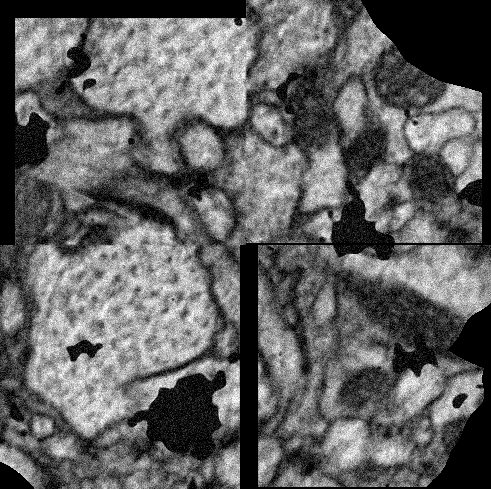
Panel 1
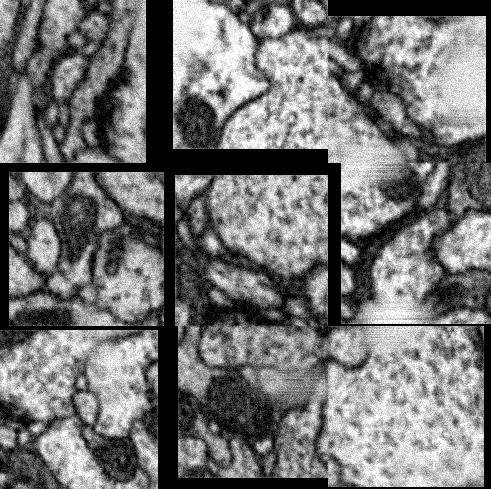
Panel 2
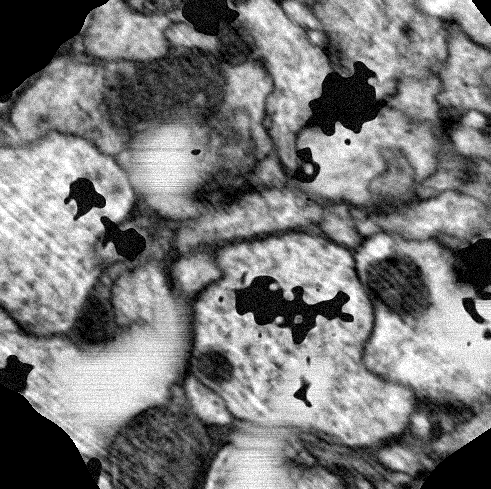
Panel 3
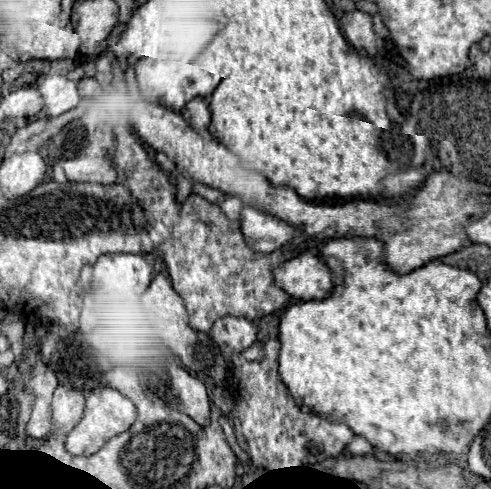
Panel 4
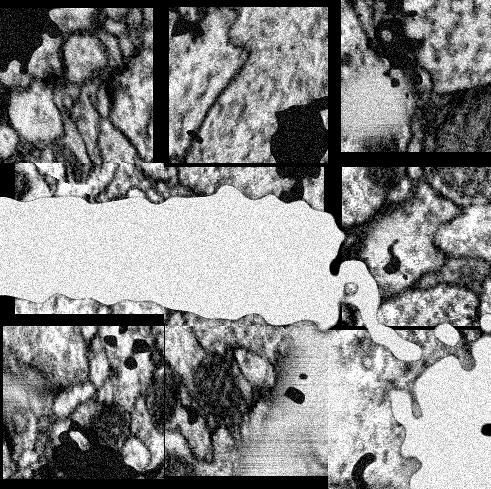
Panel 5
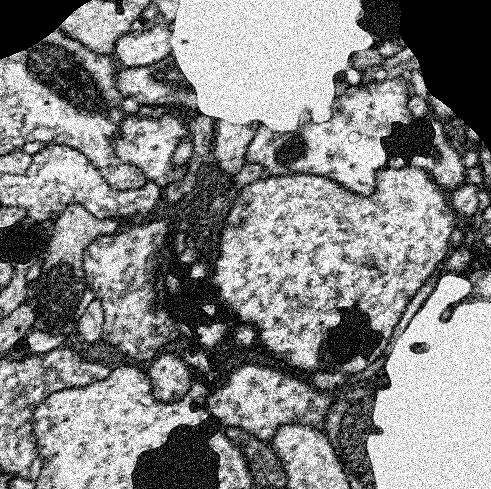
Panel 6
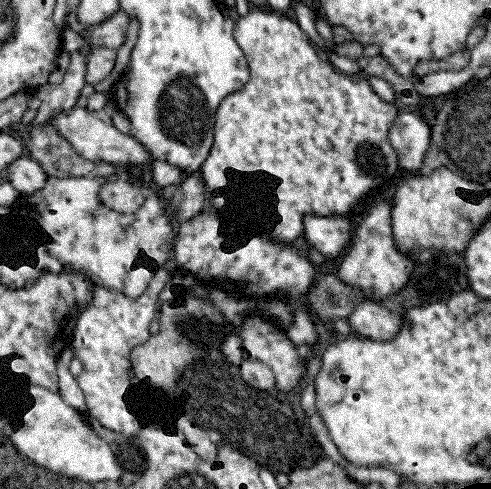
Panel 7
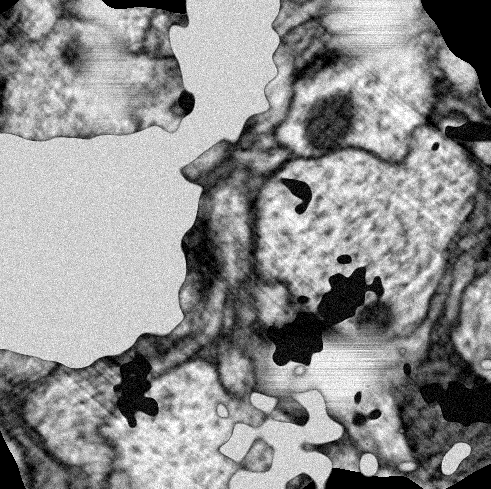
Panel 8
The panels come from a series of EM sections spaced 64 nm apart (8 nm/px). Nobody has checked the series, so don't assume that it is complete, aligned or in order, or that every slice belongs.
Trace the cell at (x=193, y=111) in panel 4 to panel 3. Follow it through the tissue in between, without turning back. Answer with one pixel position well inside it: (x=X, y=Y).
(x=337, y=224)

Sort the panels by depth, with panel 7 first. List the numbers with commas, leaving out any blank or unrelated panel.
7, 3, 8, 2, 6, 5, 1, 4

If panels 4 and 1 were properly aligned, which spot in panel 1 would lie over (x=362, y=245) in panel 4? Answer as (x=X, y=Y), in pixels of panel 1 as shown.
(x=145, y=159)

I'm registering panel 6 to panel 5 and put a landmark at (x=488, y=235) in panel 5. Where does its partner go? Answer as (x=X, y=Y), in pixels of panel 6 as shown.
(x=311, y=477)

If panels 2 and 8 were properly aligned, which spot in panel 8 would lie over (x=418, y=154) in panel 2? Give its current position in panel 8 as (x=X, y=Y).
(x=434, y=325)

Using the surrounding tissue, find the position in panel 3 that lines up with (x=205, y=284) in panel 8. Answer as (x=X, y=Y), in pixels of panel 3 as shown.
(x=204, y=196)

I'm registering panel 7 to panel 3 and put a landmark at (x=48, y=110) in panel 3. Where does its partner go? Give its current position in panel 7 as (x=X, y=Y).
(x=344, y=487)

